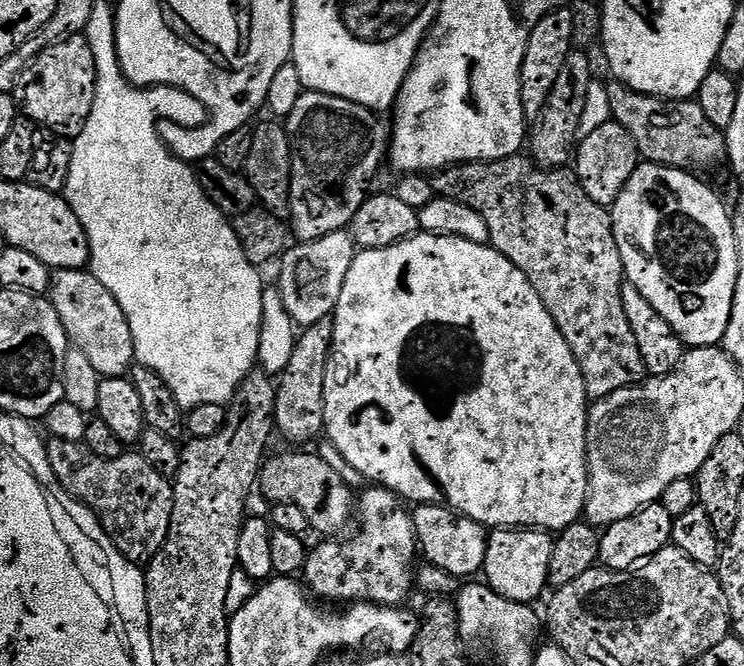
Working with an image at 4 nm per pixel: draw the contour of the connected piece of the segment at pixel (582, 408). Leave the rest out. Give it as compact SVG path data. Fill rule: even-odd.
M417 234L417 235L414 235L414 236L409 236L409 237L408 237L408 239L406 239L406 240L399 240L399 242L398 242L398 243L396 243L396 244L395 244L395 245L394 245L394 246L386 246L386 247L385 247L385 248L365 248L365 249L363 249L363 250L360 250L360 251L357 251L357 252L356 252L356 253L355 253L355 255L353 255L353 256L352 256L352 265L351 265L351 266L350 266L350 270L349 270L349 271L348 271L348 273L347 273L347 274L346 274L346 282L345 282L345 283L344 283L344 285L343 285L343 286L342 286L342 294L341 294L341 295L340 295L340 297L339 297L339 298L338 298L338 306L337 306L337 307L336 307L336 310L335 310L335 313L334 313L334 315L333 315L333 316L332 316L332 317L331 317L331 322L332 322L332 326L333 326L333 330L332 330L332 353L331 353L331 354L330 354L330 358L329 358L329 359L328 359L328 365L327 365L327 366L326 366L326 386L325 386L325 387L324 387L324 432L325 432L325 433L326 433L326 436L329 436L329 438L330 438L330 439L332 439L332 444L333 444L333 446L334 446L334 447L336 447L336 448L337 448L337 450L338 450L338 451L340 451L340 456L341 456L341 458L342 458L342 459L344 459L344 460L345 460L345 462L346 462L346 463L348 463L348 464L349 464L349 466L350 466L350 467L352 467L352 468L353 468L353 470L354 470L354 471L356 471L356 472L357 472L357 474L358 474L358 475L360 475L360 476L365 476L365 478L366 478L366 479L368 479L368 482L375 482L375 483L376 483L376 484L377 484L377 485L380 485L380 486L383 486L383 487L385 487L385 488L389 488L389 490L390 490L390 491L392 491L392 492L395 492L395 493L396 493L396 495L397 495L397 496L399 496L399 497L401 497L401 498L403 498L403 499L404 499L404 500L405 500L405 501L408 501L408 502L411 502L411 500L416 500L416 501L415 501L415 502L420 502L420 501L423 501L423 500L424 500L424 499L425 499L425 496L424 496L424 468L425 468L425 470L426 470L426 471L428 471L428 476L429 476L429 478L430 478L430 479L432 479L432 480L433 480L433 482L434 482L434 483L436 483L436 484L437 484L437 486L438 486L438 487L440 487L440 492L441 492L441 494L442 494L442 495L444 495L444 496L445 496L445 498L446 498L446 499L448 499L448 500L445 500L445 501L446 501L446 504L447 504L447 507L449 507L449 508L451 508L451 509L453 509L453 510L455 510L455 511L457 511L457 512L459 512L459 513L460 513L460 515L461 515L461 516L469 516L469 518L470 518L470 519L472 519L472 520L473 520L473 521L474 521L474 522L478 522L478 523L479 523L479 524L482 524L482 525L484 525L484 527L485 527L485 529L488 529L488 530L547 530L547 531L548 531L548 532L549 532L549 533L552 533L552 534L558 534L558 533L560 533L560 531L561 531L561 530L562 530L562 529L563 529L563 528L568 528L568 527L570 527L570 526L571 526L571 524L574 524L574 523L577 523L577 521L579 521L579 520L580 520L580 519L581 519L581 517L583 517L583 516L584 516L584 503L586 503L586 501L588 501L588 463L587 463L587 462L586 462L586 434L587 434L587 433L588 433L588 409L589 409L589 407L590 407L590 399L589 399L589 400L588 400L588 396L590 396L590 392L589 392L589 389L587 389L587 388L585 388L585 387L584 387L584 376L583 376L583 375L582 375L582 373L580 373L580 367L579 367L579 366L578 366L578 362L577 362L577 361L576 361L576 359L575 359L575 358L574 358L574 354L573 354L573 353L572 353L572 351L571 351L571 350L570 350L570 346L569 346L569 345L568 345L568 344L567 344L567 343L566 343L566 342L565 342L565 341L564 341L564 335L563 335L563 334L561 334L561 333L560 333L560 331L559 331L559 330L558 330L558 326L557 326L557 325L556 325L556 323L555 323L555 322L554 322L554 318L550 318L550 314L549 314L549 313L548 313L548 311L546 311L546 310L545 310L545 308L544 308L544 304L543 304L543 303L542 303L542 301L541 301L541 300L537 300L537 299L536 299L536 291L534 291L534 290L533 290L533 288L530 288L530 287L525 287L525 288L524 288L524 289L523 289L523 291L524 291L524 296L525 296L525 298L526 298L526 299L528 299L528 300L530 300L530 302L531 302L531 303L532 303L532 312L533 312L533 314L534 314L534 315L536 315L536 320L537 320L537 324L531 324L531 322L530 322L530 321L528 321L528 320L524 320L524 321L522 321L522 322L521 322L521 324L520 324L520 325L518 325L518 326L517 326L517 328L516 328L516 329L514 329L514 330L513 330L513 332L512 332L512 340L513 340L513 342L514 342L514 343L516 343L516 348L511 348L511 346L510 346L510 345L508 345L508 344L507 344L507 342L506 342L506 341L504 341L504 340L496 340L496 336L495 336L495 334L494 334L494 333L492 333L492 331L494 331L494 330L495 330L495 328L496 328L496 323L498 323L498 322L499 322L499 320L500 320L500 312L499 312L499 308L500 308L500 300L499 300L499 298L498 298L498 297L496 297L496 296L492 296L492 292L491 292L491 290L490 290L490 289L488 289L488 287L490 287L490 286L491 286L491 284L492 284L492 280L491 280L491 278L490 278L490 277L488 277L488 276L484 276L484 277L482 277L482 278L481 278L481 280L480 280L480 284L481 284L481 286L482 286L482 287L484 287L484 289L482 289L482 290L481 290L481 292L476 292L476 260L492 260L492 259L494 259L494 258L495 258L495 259L496 259L496 264L497 264L497 266L498 266L498 267L500 267L500 268L501 268L501 270L502 270L502 271L504 271L504 272L505 272L505 274L506 274L506 275L508 275L508 276L513 276L513 277L515 277L515 276L516 276L516 275L517 275L517 271L516 271L516 267L514 267L514 265L512 265L512 263L510 263L510 262L509 262L509 261L508 261L508 260L507 260L507 259L506 259L506 258L505 258L505 257L504 257L504 256L501 256L501 255L498 255L498 253L497 253L497 251L496 251L496 249L495 249L495 248L493 248L493 247L491 247L491 246L489 246L489 245L488 245L488 244L475 244L475 243L474 243L474 242L470 242L470 241L469 241L469 240L463 240L463 239L462 239L462 238L458 238L458 237L457 237L457 236L433 236L433 235L431 235L431 234ZM444 260L448 260L448 268L444 268L444 269L440 269L440 267L442 267L442 266L443 266L443 264L444 264ZM440 328L441 328L441 330L442 330L442 331L444 331L444 332L449 332L449 334L450 334L450 335L452 335L452 336L453 336L453 338L454 338L454 339L456 339L456 340L460 340L460 345L458 345L458 346L457 346L457 348L456 348L456 352L457 352L457 354L458 354L458 355L460 355L460 357L458 357L458 358L457 358L457 360L456 360L456 364L457 364L457 366L458 366L458 367L460 367L460 368L461 368L461 369L460 369L460 368L456 368L456 364L455 364L455 362L454 362L454 361L452 361L452 360L444 360L444 361L440 361L440 360L436 360L436 359L438 359L438 358L439 358L439 356L440 356L440 352L439 352L439 350L438 350L438 349L436 349L436 348L416 348L416 339L418 339L418 338L419 338L419 336L420 336L420 332L429 332L429 334L430 334L430 335L432 335L432 336L436 336L436 335L438 335L438 334L439 334L439 332L440 332ZM463 371L464 371L464 372L468 372L468 371L472 371L472 372L480 372L480 389L478 389L478 390L477 390L477 392L476 392L476 393L474 393L474 394L473 394L473 396L464 396L464 372L463 372Z

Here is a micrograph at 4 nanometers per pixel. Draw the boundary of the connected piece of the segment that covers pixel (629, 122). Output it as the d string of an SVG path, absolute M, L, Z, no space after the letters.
M612 82L608 88L608 108L612 111L611 119L636 139L639 155L645 161L677 170L716 168L725 163L728 147L724 132L702 114L702 106L695 99L661 100L633 92L625 84Z

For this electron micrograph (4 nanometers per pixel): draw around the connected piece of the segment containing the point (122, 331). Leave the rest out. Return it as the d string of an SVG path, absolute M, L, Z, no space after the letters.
M79 268L53 271L47 299L51 300L54 310L58 310L58 318L66 330L71 347L85 352L92 346L93 353L113 351L112 356L116 361L112 364L111 373L127 373L127 368L136 360L136 351L126 314L122 314L122 306L118 306L110 290L106 290L106 286L102 286L102 282L98 282L98 278L92 275L91 271Z

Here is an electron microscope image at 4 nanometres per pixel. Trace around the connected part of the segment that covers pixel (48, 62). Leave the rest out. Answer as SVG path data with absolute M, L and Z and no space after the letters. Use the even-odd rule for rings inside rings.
M87 35L71 36L44 49L31 61L26 76L28 85L22 96L22 112L33 125L41 124L60 138L74 138L82 130L96 97L96 67L94 50L90 50Z

